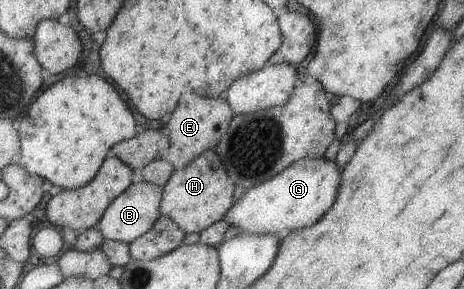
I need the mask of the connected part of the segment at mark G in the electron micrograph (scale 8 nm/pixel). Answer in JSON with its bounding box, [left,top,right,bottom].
[223,157,340,236]

